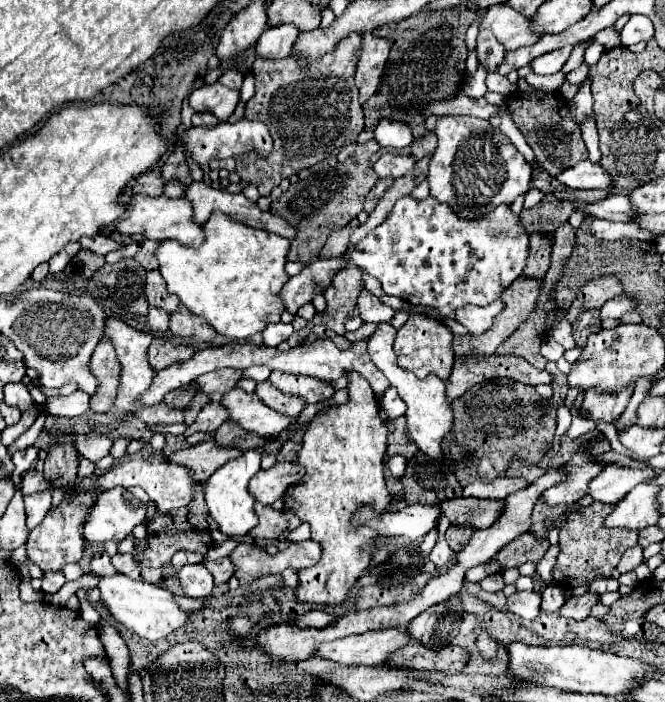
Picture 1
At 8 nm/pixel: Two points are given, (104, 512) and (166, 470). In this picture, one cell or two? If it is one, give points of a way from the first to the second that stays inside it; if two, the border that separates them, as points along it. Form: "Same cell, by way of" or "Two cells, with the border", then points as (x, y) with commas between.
Two cells, with the border (99, 490), (106, 491), (115, 487), (131, 488), (139, 486), (147, 492), (152, 502)

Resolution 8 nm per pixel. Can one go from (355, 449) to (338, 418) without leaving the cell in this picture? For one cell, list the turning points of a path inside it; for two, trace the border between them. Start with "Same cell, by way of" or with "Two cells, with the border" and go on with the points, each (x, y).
Same cell, by way of (347, 433)

